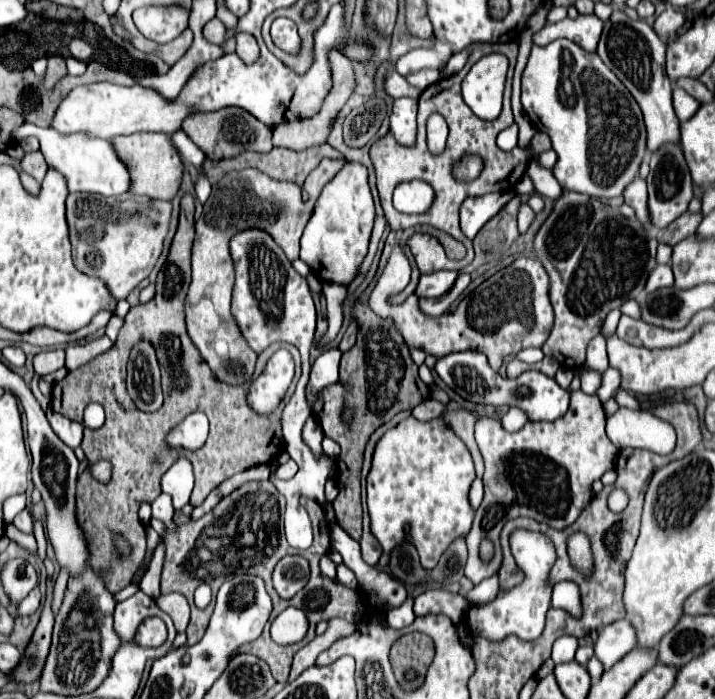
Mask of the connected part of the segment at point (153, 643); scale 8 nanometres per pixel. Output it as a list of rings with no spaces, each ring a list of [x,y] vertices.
[[[151,617],[143,621],[137,631],[137,641],[147,647],[159,647],[165,641],[165,637],[167,637],[167,629],[159,617]]]

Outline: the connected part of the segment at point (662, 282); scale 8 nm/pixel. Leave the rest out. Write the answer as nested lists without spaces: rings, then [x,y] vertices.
[[[657,265],[657,267],[651,271],[649,279],[647,279],[645,291],[651,293],[651,291],[655,291],[655,289],[659,289],[659,287],[671,287],[671,285],[673,285],[671,265]]]

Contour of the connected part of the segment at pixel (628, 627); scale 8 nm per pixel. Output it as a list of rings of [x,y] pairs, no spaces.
[[[627,619],[615,621],[597,633],[593,647],[595,657],[603,663],[605,669],[609,669],[635,647],[635,629]]]

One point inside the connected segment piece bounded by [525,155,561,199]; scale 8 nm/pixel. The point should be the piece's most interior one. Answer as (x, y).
(545, 183)

